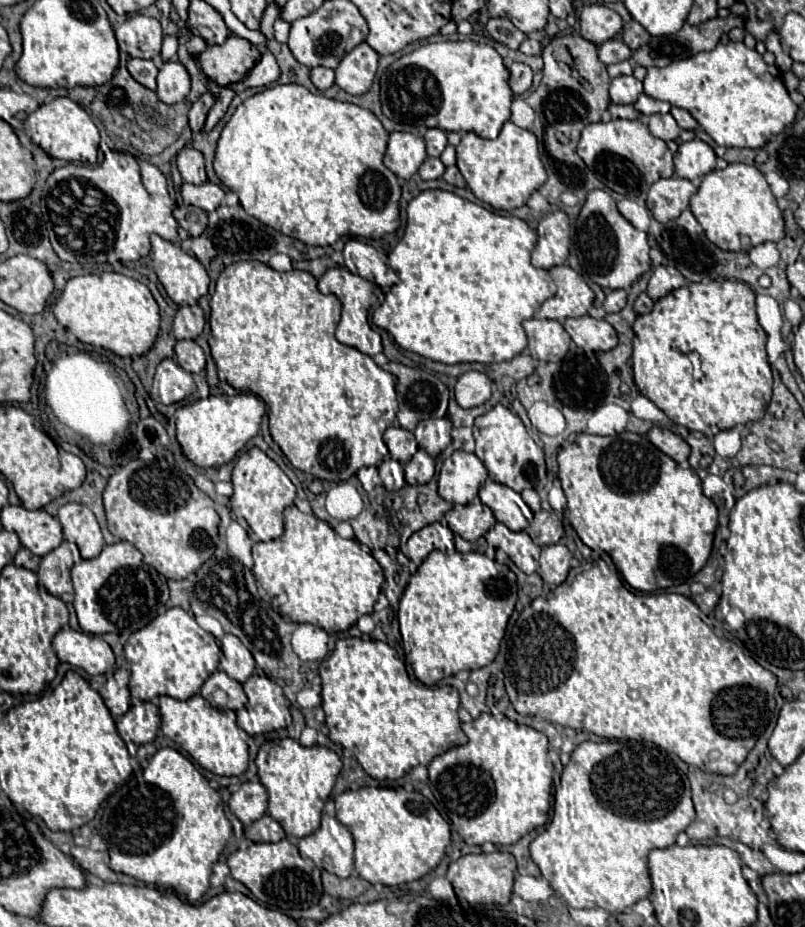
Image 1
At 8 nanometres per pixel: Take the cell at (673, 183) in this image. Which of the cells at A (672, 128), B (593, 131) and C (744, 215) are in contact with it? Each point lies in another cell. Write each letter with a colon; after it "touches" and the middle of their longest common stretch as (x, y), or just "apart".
A: apart
B: touches (656, 181)
C: touches (692, 195)

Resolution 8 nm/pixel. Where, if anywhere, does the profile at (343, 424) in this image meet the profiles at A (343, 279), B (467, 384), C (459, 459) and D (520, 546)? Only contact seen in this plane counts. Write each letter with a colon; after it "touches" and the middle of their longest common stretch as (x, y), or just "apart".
A: touches (339, 320)
B: apart
C: apart
D: apart

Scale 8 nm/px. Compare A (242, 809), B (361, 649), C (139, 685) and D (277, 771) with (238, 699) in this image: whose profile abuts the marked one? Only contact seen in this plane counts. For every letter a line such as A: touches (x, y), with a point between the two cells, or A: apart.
A: apart
B: apart
C: touches (206, 679)
D: apart

